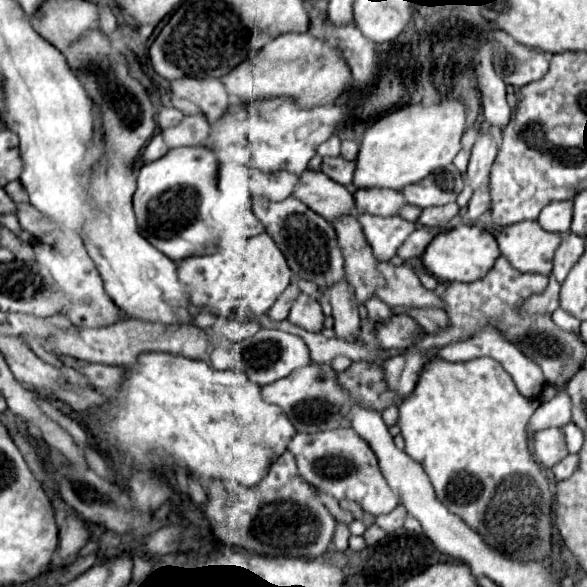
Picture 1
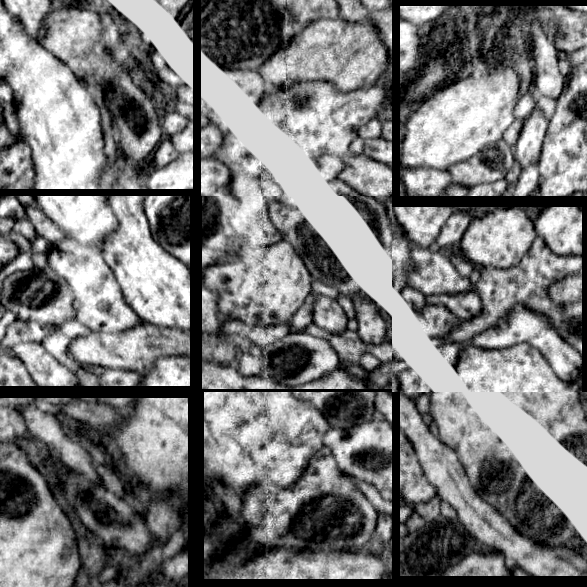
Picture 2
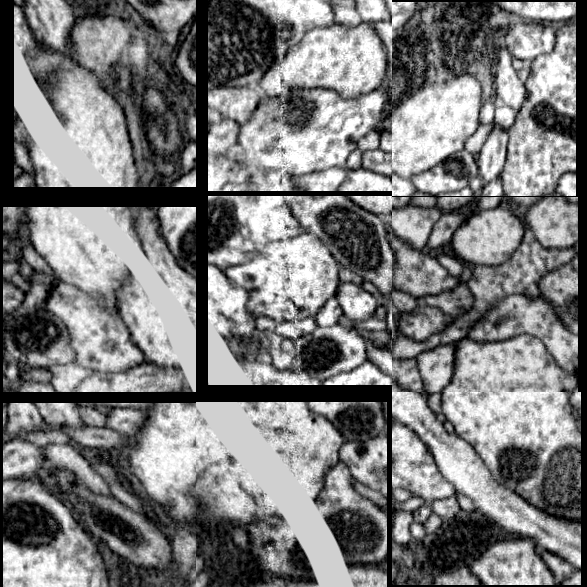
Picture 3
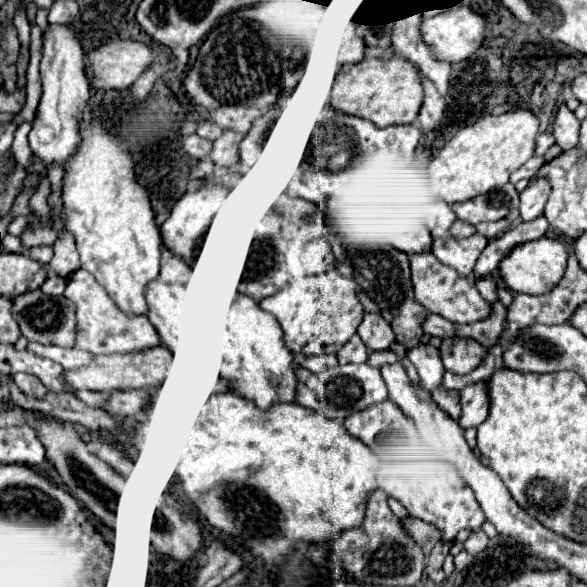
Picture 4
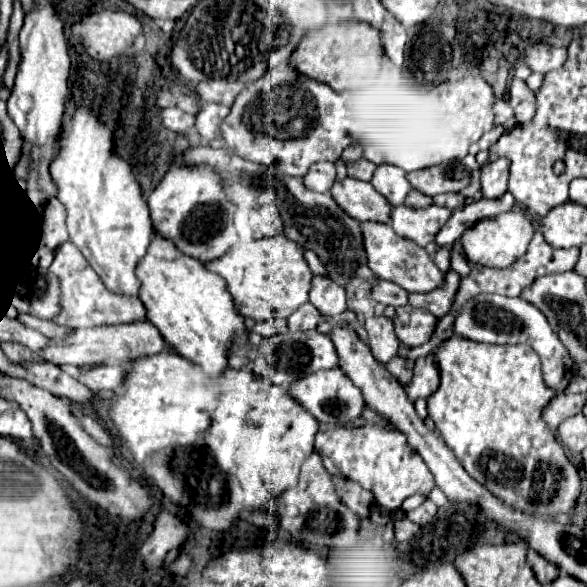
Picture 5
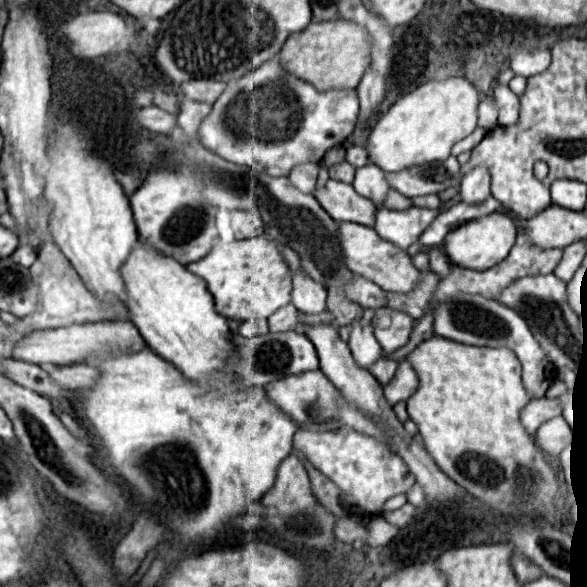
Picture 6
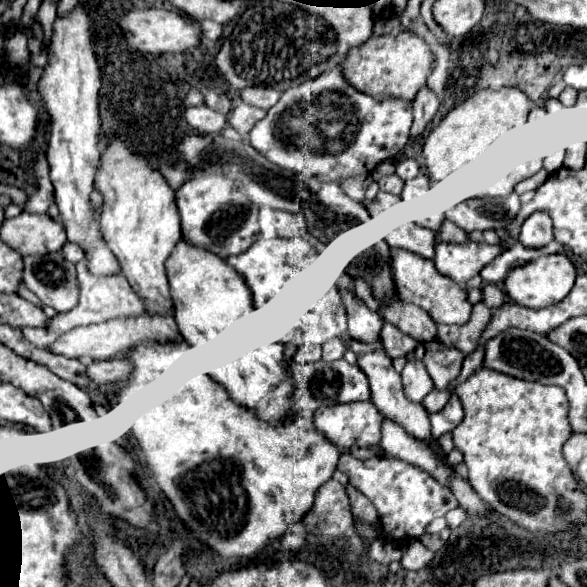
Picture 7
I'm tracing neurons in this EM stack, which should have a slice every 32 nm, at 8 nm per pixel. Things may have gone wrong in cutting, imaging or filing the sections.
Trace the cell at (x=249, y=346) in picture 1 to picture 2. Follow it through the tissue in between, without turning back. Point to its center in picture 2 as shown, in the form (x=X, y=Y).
(x=300, y=358)

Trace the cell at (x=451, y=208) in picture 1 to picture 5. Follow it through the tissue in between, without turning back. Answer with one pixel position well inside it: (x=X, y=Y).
(x=451, y=201)

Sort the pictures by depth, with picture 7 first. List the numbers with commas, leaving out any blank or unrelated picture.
7, 6, 5, 4, 3, 2, 1

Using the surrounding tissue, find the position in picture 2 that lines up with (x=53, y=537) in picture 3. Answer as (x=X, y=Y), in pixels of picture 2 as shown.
(x=26, y=509)

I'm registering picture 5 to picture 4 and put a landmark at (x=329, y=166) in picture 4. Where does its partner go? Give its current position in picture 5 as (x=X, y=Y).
(x=282, y=130)

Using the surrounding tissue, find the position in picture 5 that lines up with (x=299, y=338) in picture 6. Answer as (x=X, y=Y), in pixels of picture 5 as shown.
(x=318, y=337)

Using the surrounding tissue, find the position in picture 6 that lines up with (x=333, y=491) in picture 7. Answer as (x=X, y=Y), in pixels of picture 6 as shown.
(x=291, y=469)

